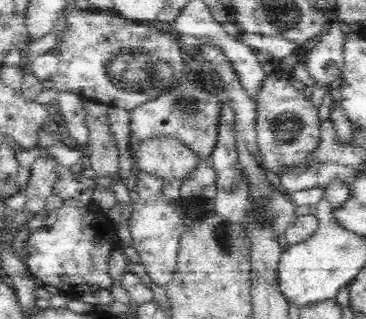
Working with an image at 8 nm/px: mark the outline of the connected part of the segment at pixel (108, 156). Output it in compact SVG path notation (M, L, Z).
M83 98L88 125L86 153L97 178L119 176L119 150L108 126L109 107Z

